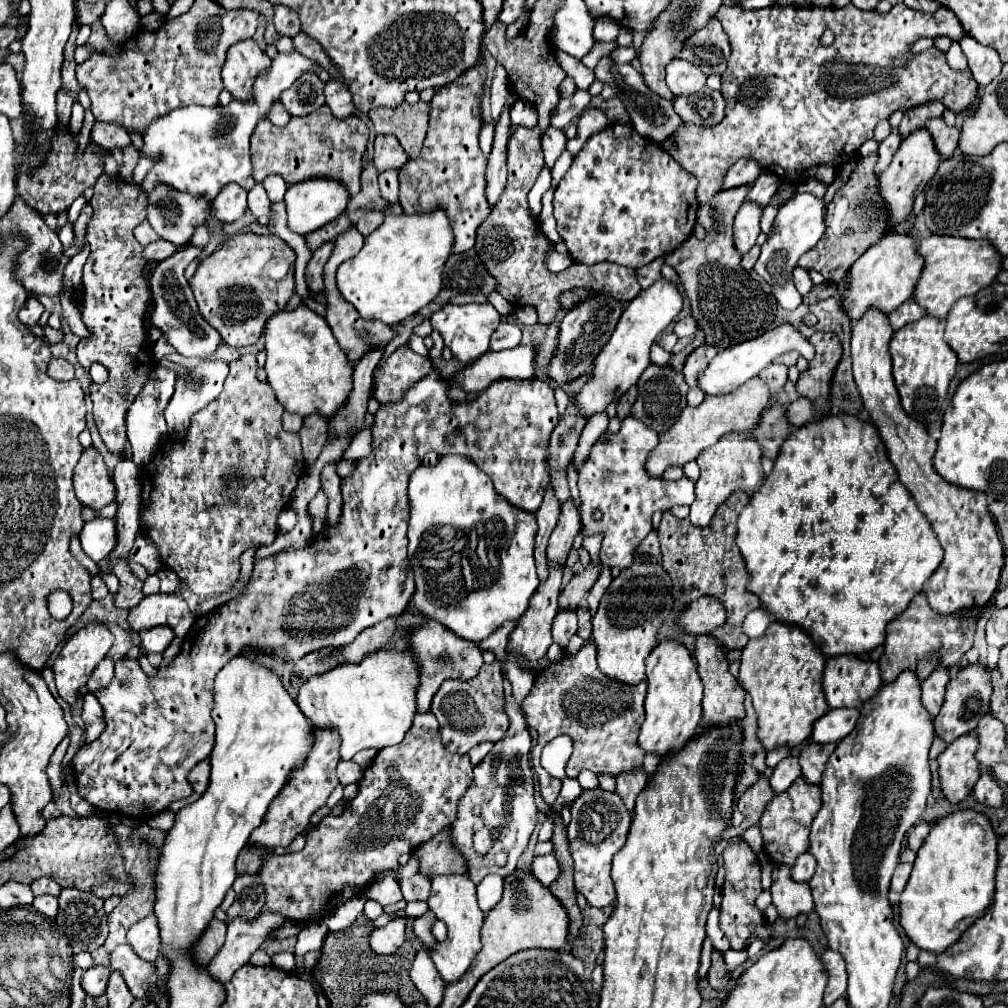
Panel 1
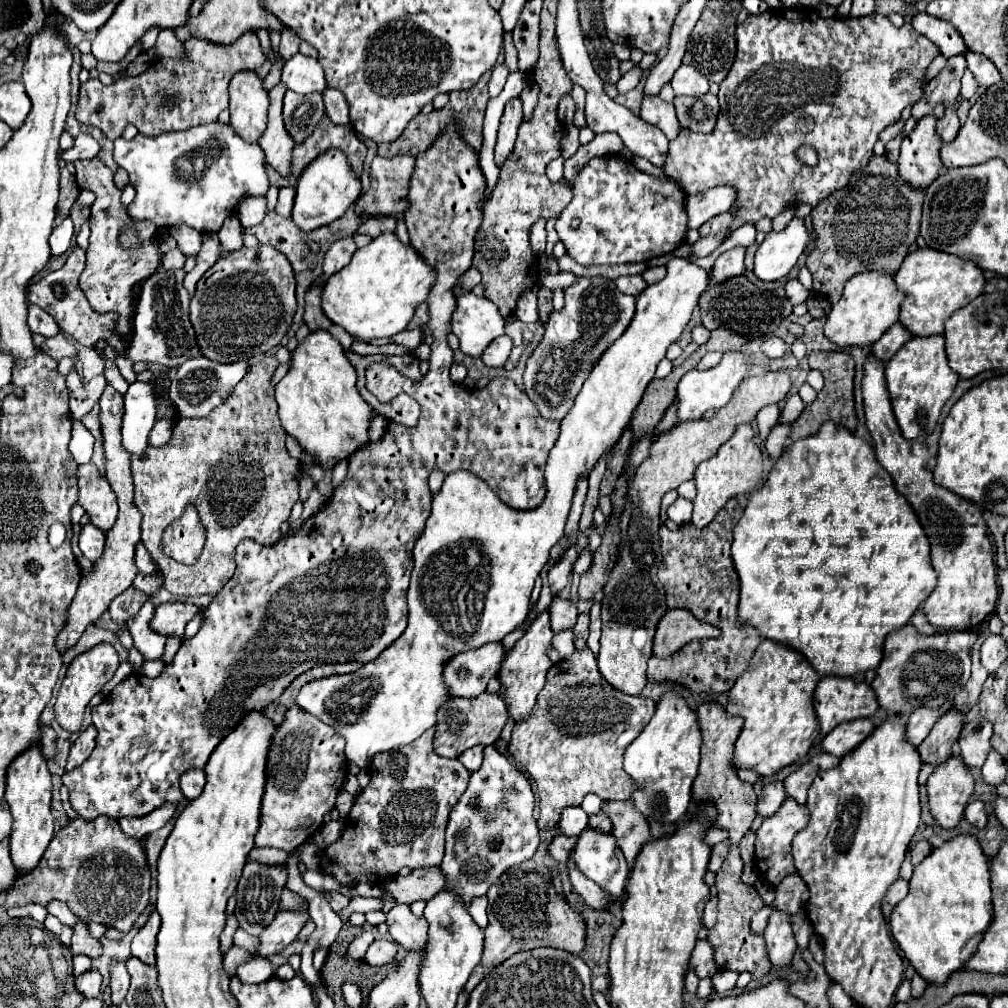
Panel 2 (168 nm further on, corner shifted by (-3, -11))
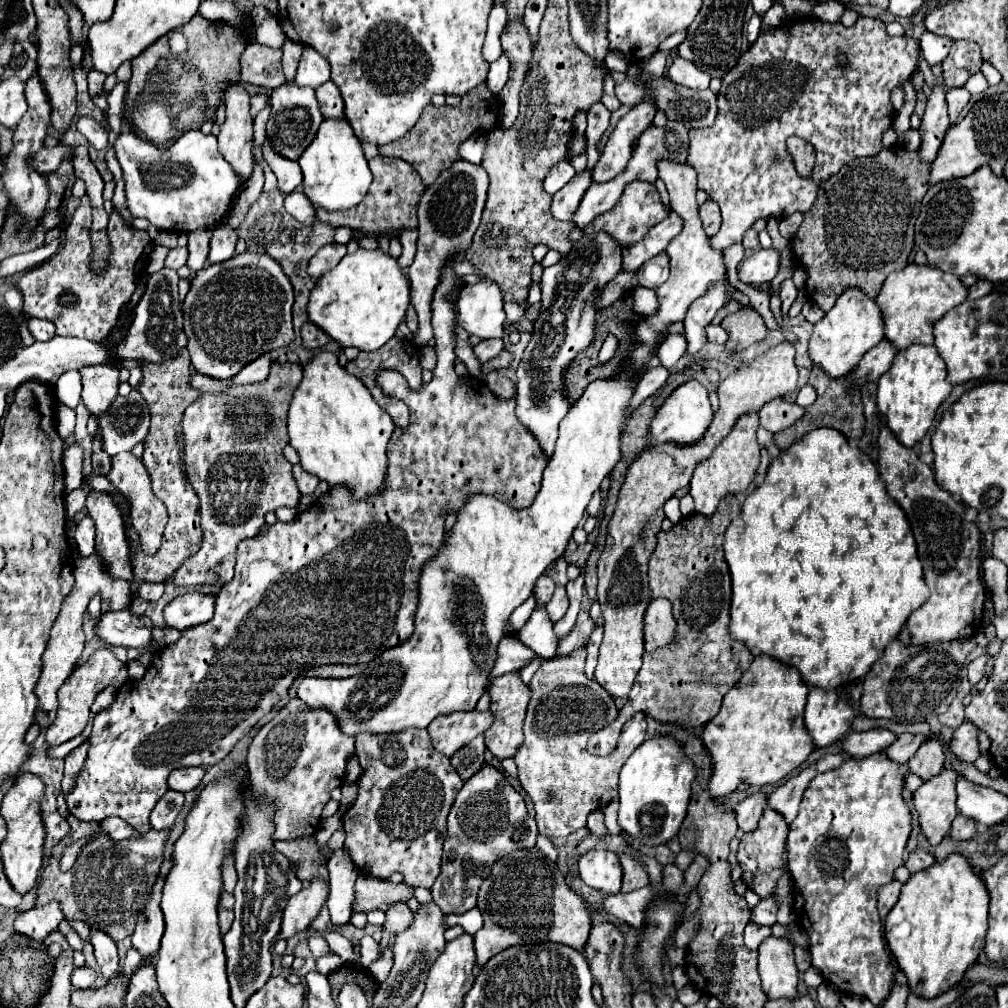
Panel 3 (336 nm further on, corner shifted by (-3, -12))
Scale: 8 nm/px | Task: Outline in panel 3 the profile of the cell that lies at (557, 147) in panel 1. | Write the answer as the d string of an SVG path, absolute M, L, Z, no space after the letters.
M563 160L563 162L555 164L555 168L551 168L551 172L545 176L543 188L545 188L549 194L555 194L555 192L559 192L573 176L575 176L575 170L573 170L571 162L569 162L569 160Z

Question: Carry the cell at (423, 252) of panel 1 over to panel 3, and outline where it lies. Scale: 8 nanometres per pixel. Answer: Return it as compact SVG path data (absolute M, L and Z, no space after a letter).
M363 250L347 254L333 270L325 272L311 290L307 316L311 324L323 330L343 348L355 346L371 352L379 350L395 336L399 322L409 306L407 276L401 272L395 258L383 250Z

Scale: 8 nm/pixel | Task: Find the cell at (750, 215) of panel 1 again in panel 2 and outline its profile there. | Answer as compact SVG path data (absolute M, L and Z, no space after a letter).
M733 247L725 253L721 253L713 265L713 271L711 271L711 281L723 281L723 279L729 279L729 277L735 277L735 275L741 275L745 271L743 267L743 261L745 261L745 253L747 253L747 247Z

